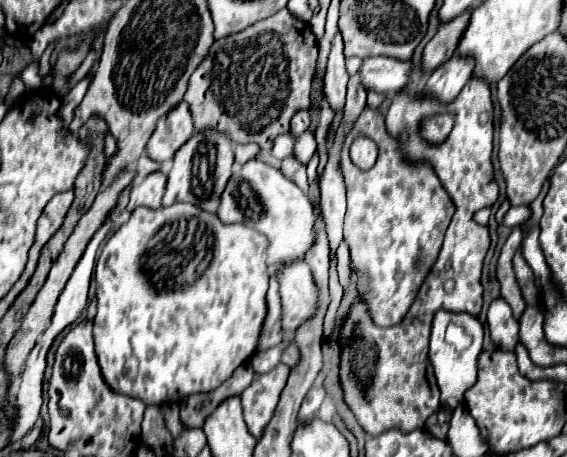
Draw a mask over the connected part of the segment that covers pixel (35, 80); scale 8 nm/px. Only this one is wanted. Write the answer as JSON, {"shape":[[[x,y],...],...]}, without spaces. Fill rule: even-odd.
{"shape":[[[37,63],[29,65],[29,67],[23,71],[21,79],[23,79],[23,83],[25,83],[27,89],[39,89],[39,87],[41,87],[41,81],[43,81],[43,77],[39,75],[39,65],[37,65]]]}

